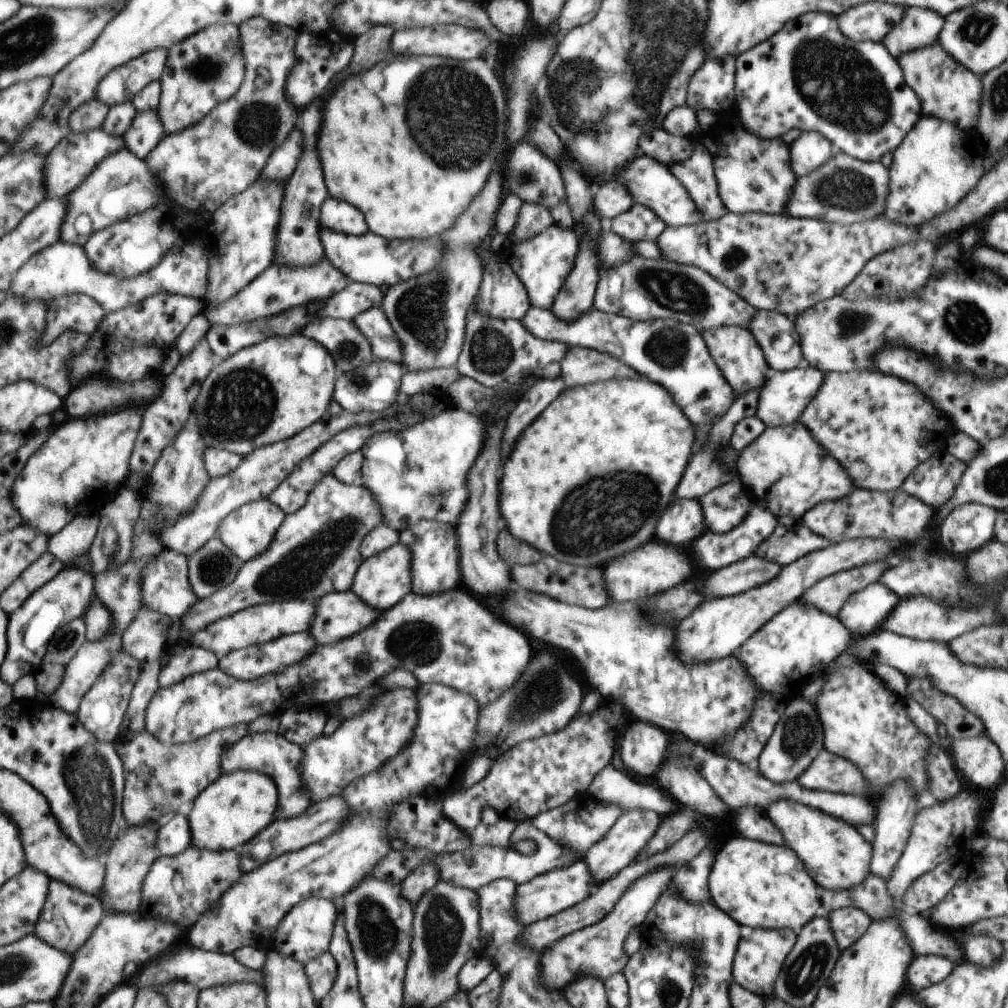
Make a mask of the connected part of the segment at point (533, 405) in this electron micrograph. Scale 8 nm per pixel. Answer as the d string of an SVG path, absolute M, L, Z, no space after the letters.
M539 378L536 384L532 384L528 388L528 392L522 396L517 404L510 410L510 420L504 420L504 434L502 434L502 456L506 458L510 454L510 448L514 446L514 440L522 434L522 430L526 426L530 426L536 416L549 406L558 396L560 392L565 390L562 378L554 378L548 380Z

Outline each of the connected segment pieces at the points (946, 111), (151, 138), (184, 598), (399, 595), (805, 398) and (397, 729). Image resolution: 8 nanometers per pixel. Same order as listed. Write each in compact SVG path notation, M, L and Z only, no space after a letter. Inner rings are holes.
M938 42L926 48L916 48L912 52L906 52L898 56L896 60L904 74L906 84L920 98L920 106L926 116L934 116L944 122L956 124L959 128L973 130L976 118L978 118L980 102L982 102L980 100L982 98L980 77L962 67L962 64L954 60ZM958 112L966 112L968 116L958 116Z
M148 110L137 112L123 138L126 149L141 159L146 159L165 136L165 126L162 125L160 114L157 110Z
M162 550L154 560L150 560L142 570L142 604L144 608L166 614L179 620L188 608L192 608L199 600L189 586L189 565L184 554L174 550Z
M396 542L394 546L370 556L370 559L364 559L356 572L351 592L378 612L389 610L401 602L402 598L413 592L412 552L408 550L408 546Z
M804 364L784 372L768 368L766 376L768 379L760 390L755 417L760 418L766 427L784 427L800 420L806 406L818 394L826 373Z
M412 688L385 690L382 700L364 710L360 716L342 721L330 736L318 736L302 748L302 776L300 780L312 794L312 802L322 802L332 796L344 793L344 788L366 776L380 770L388 760L398 756L414 736L418 724L418 692Z

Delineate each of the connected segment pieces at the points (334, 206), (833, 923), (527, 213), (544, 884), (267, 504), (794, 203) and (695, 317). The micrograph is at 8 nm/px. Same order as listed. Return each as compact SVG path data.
M331 197L326 198L322 204L319 228L348 234L348 236L350 234L360 234L362 236L362 234L369 232L366 220L364 220L362 212L358 212L358 208L354 208L348 202L334 200Z
M850 906L832 910L828 922L838 948L843 951L866 934L872 920L864 910Z
M523 203L518 212L516 225L513 227L512 241L524 242L534 238L536 234L545 232L546 228L553 226L550 208L542 204Z
M585 859L576 860L570 866L550 870L545 874L536 876L529 882L517 886L516 898L514 898L516 916L518 916L520 924L526 924L526 926L538 922L538 920L548 919L550 916L563 912L572 906L576 906L582 900L586 900L600 885L600 882L598 884L594 882L594 878L590 874L590 868L588 868L588 862Z
M261 499L248 502L236 510L232 510L218 526L217 536L220 541L239 559L244 561L253 560L261 556L284 522L285 513L269 499Z
M835 150L832 158L806 176L798 177L786 213L792 217L822 220L828 224L856 224L884 216L886 198L890 194L889 170L880 161L868 163Z
M640 255L632 256L628 262L616 264L614 268L601 273L592 306L595 310L634 321L676 320L700 332L718 326L746 327L758 312L758 309L700 268Z

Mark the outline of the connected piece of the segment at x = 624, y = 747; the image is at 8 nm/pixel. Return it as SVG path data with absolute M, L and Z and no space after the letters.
M630 721L622 738L620 756L629 774L654 777L670 740L664 730L642 721Z

